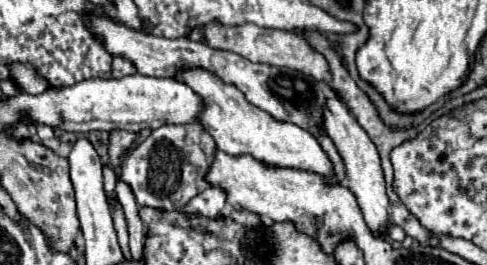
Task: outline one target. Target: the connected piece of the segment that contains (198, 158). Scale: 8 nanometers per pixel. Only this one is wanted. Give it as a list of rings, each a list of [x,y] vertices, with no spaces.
[[[164,125],[154,129],[138,149],[126,153],[126,147],[130,147],[134,139],[134,133],[112,131],[108,155],[112,165],[120,167],[120,179],[132,189],[140,207],[156,207],[164,211],[180,209],[208,187],[204,175],[214,161],[216,143],[200,125]]]

